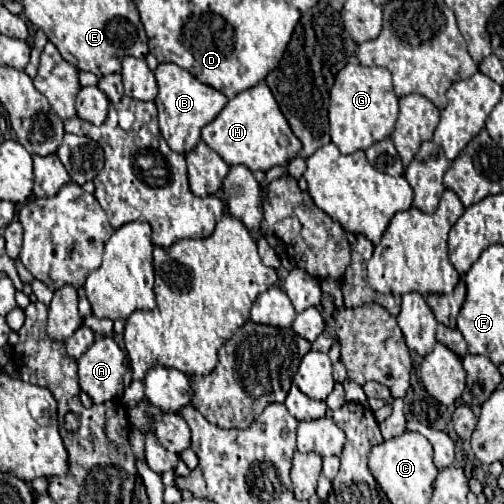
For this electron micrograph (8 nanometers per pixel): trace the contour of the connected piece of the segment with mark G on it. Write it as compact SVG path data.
M347 64L335 78L329 102L331 142L341 154L367 150L371 144L389 138L397 120L397 96L393 92L387 68L369 68L363 64Z

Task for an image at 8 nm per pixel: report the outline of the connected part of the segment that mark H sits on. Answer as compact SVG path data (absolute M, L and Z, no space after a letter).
M263 82L229 100L219 116L203 128L203 142L213 148L227 164L243 164L249 170L263 172L273 166L287 164L301 150L301 142L291 132L289 122L281 114L271 90Z

